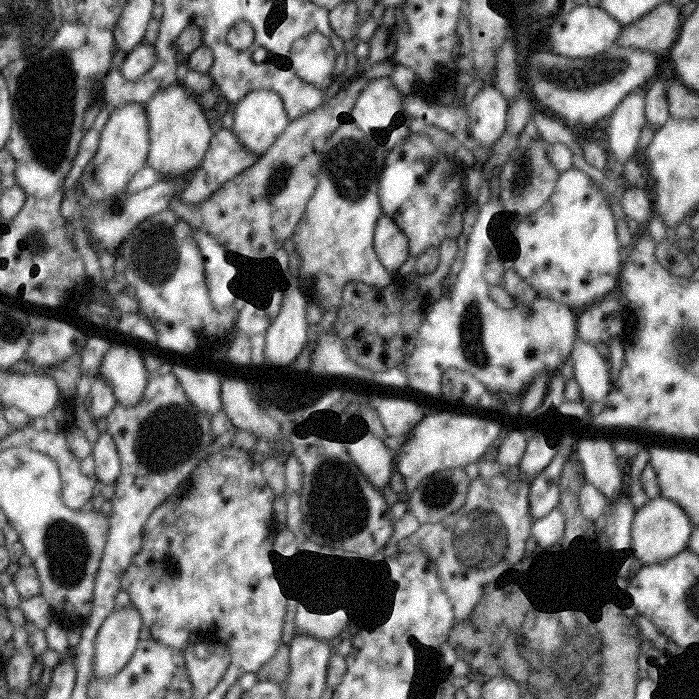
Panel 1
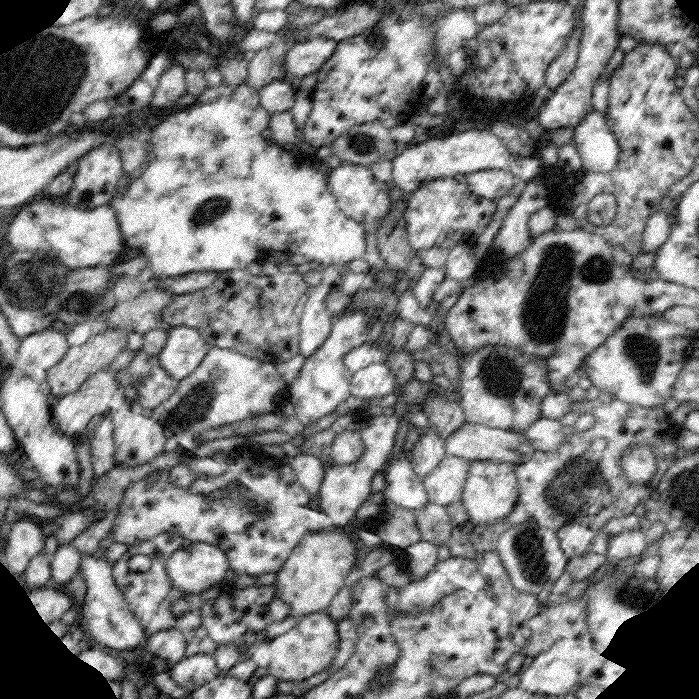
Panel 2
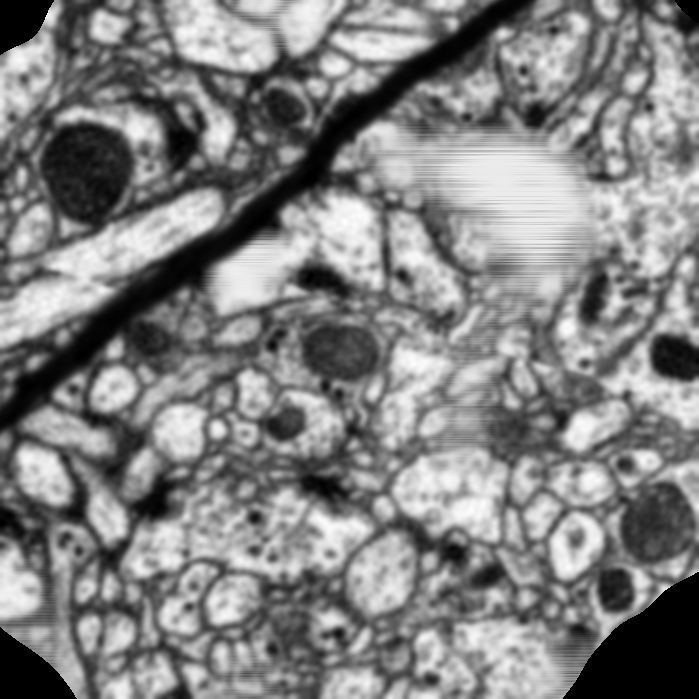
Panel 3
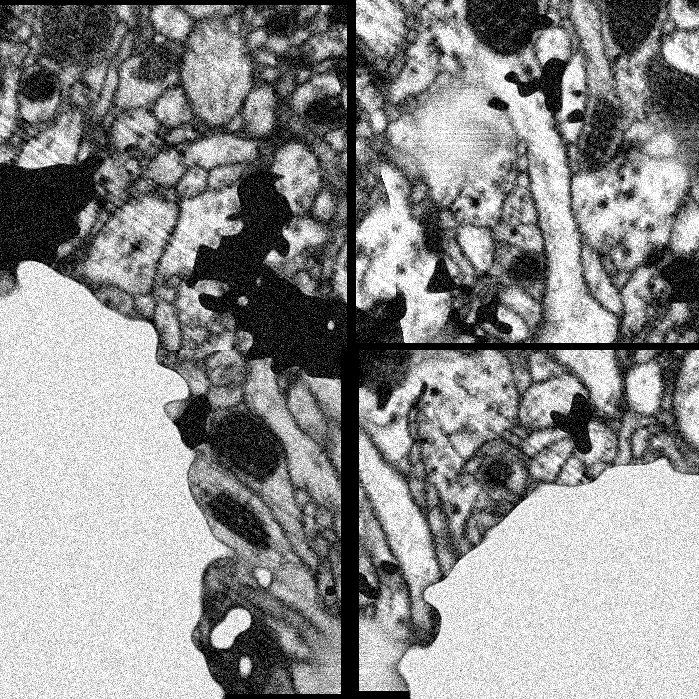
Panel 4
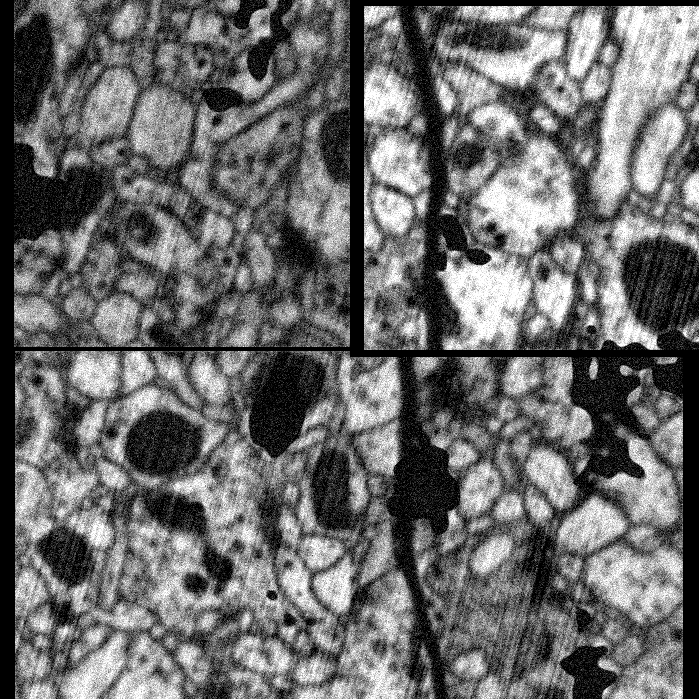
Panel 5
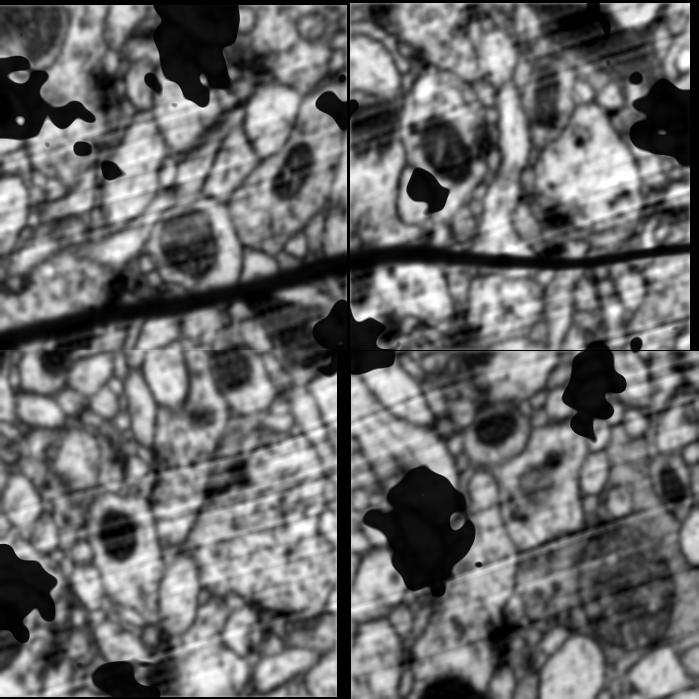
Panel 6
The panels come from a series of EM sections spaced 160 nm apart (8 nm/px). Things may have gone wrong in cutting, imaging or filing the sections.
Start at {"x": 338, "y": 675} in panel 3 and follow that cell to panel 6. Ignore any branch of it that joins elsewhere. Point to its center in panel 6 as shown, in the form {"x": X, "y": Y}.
{"x": 134, "y": 179}

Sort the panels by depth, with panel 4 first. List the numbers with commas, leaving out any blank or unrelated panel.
4, 6, 1, 5, 2, 3

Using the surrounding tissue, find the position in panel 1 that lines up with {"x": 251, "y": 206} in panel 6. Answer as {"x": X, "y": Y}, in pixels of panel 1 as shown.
{"x": 224, "y": 213}

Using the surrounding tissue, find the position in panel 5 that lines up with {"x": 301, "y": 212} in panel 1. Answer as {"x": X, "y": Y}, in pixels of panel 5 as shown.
{"x": 293, "y": 167}

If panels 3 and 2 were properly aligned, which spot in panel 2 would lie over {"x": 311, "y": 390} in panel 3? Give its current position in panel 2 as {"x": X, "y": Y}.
{"x": 242, "y": 345}

